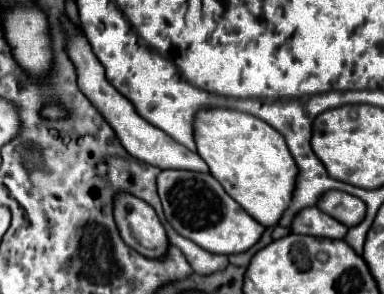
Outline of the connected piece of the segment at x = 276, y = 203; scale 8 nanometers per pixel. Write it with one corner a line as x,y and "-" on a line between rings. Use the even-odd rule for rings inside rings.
199,109
193,121
197,153
227,193
261,225
275,225
291,201
297,165
285,139
265,121
235,109

